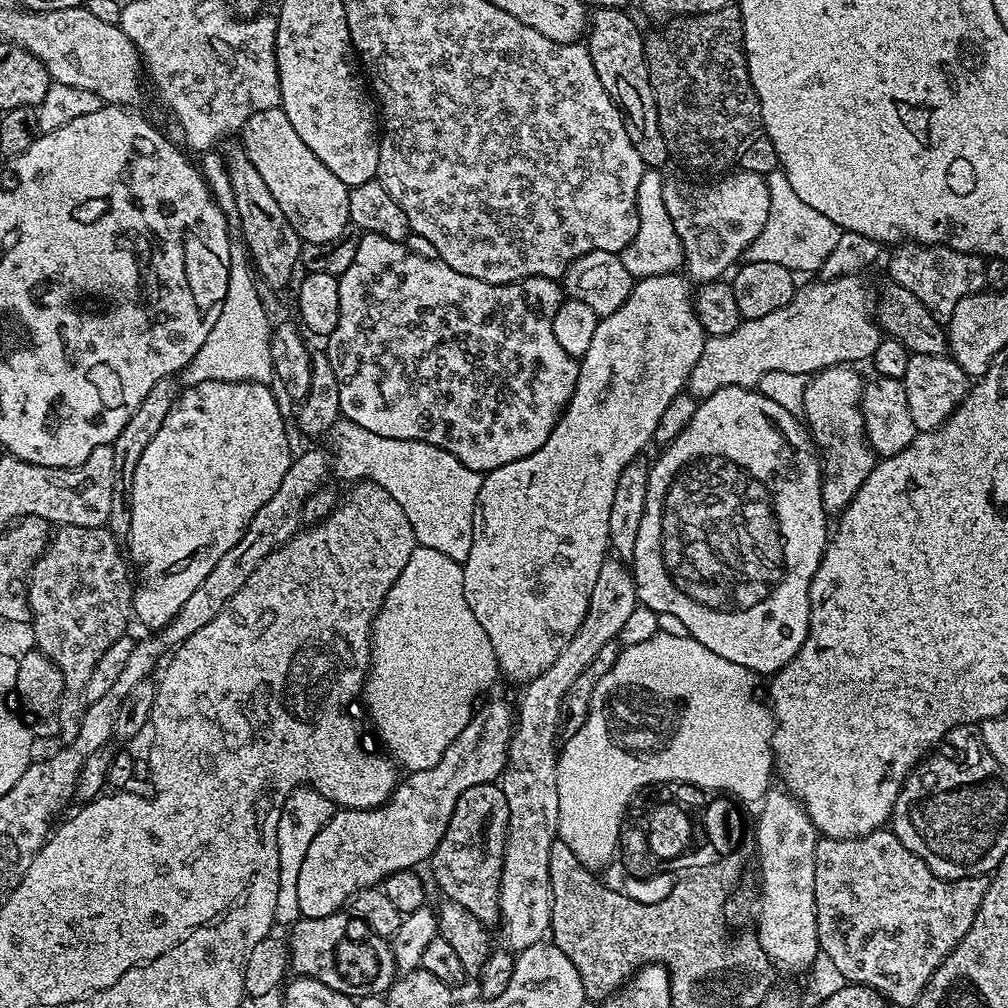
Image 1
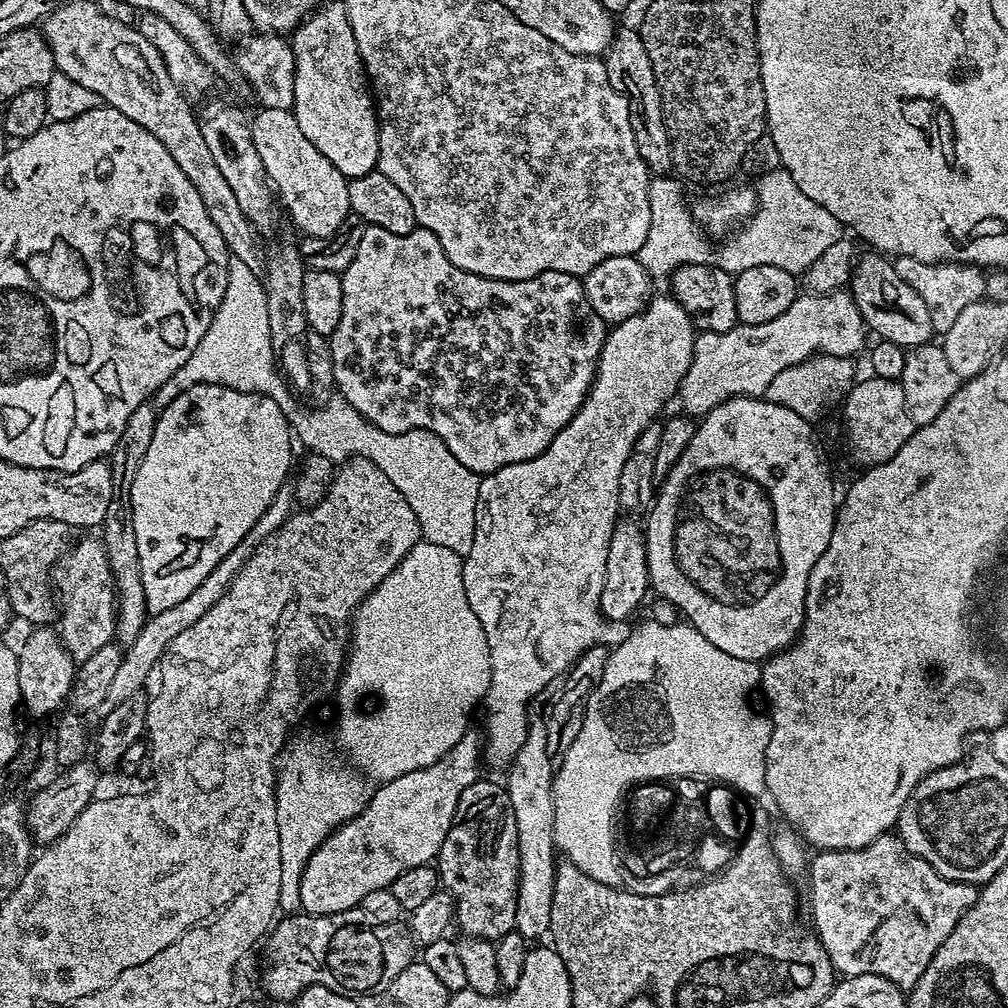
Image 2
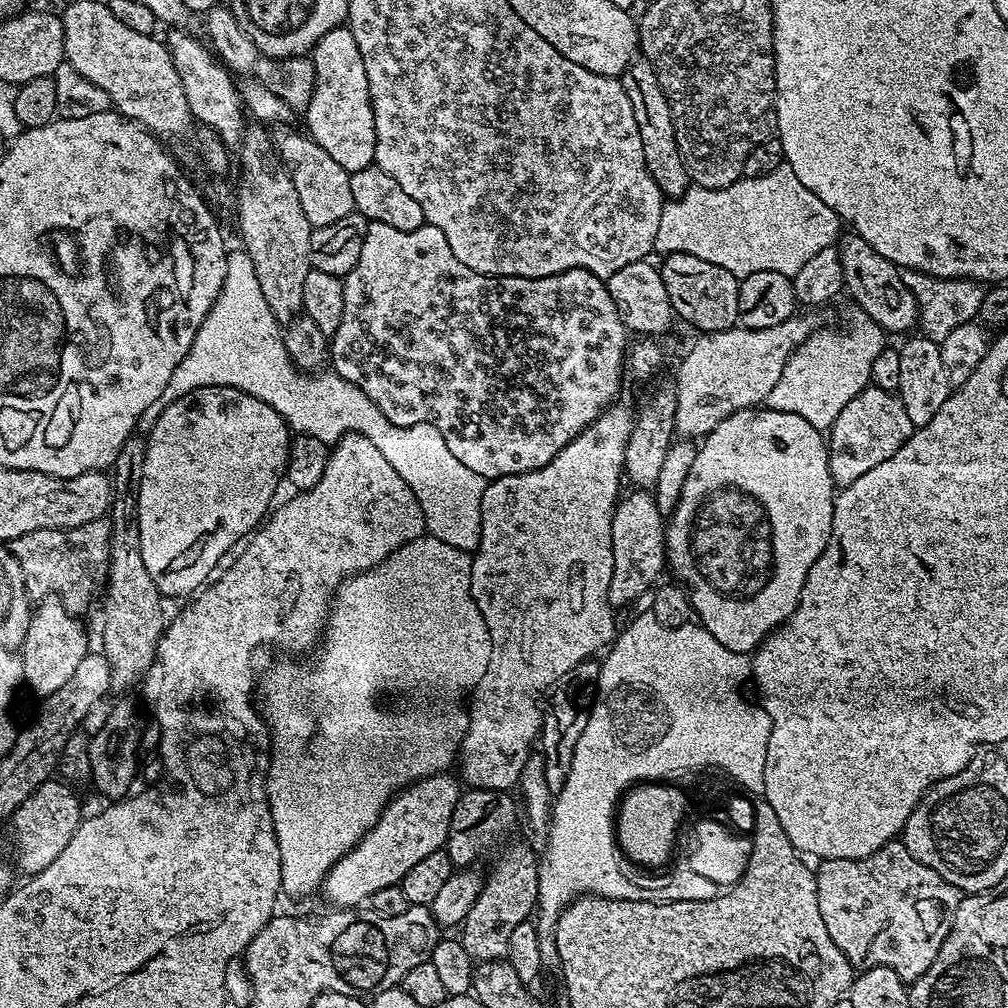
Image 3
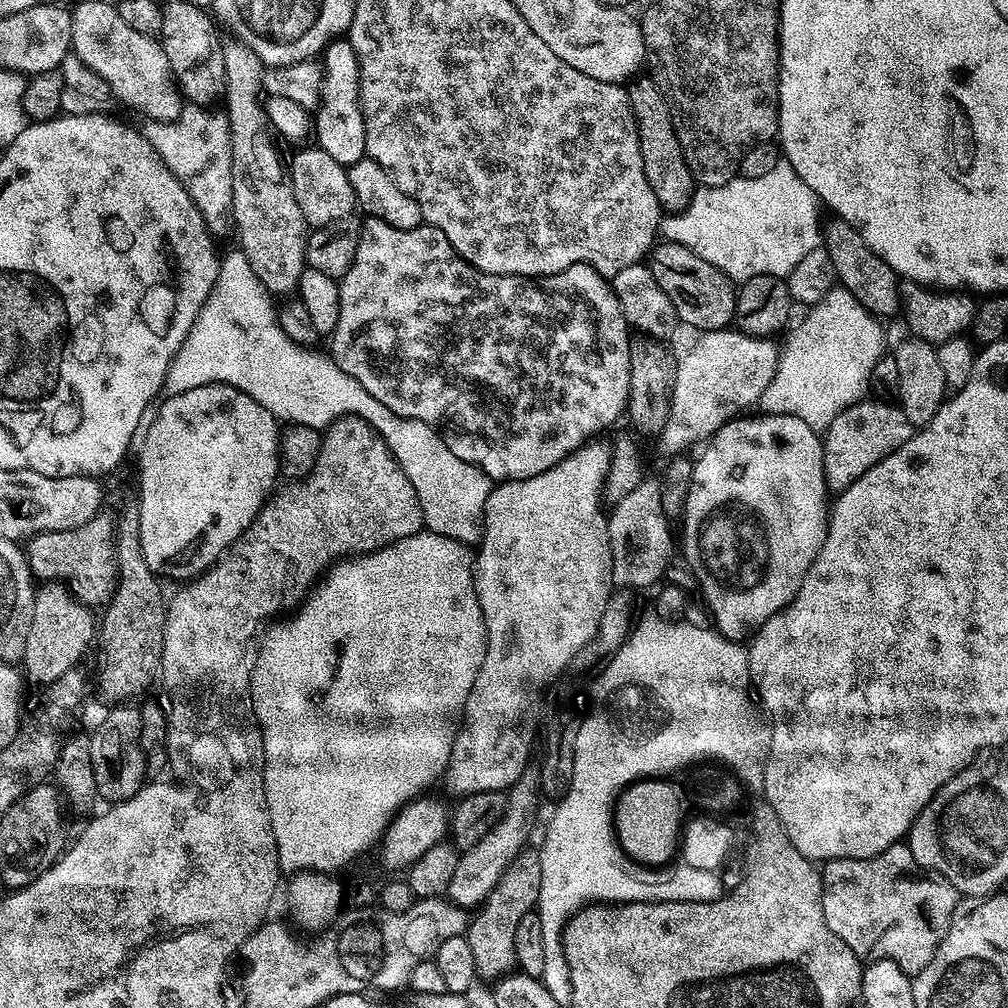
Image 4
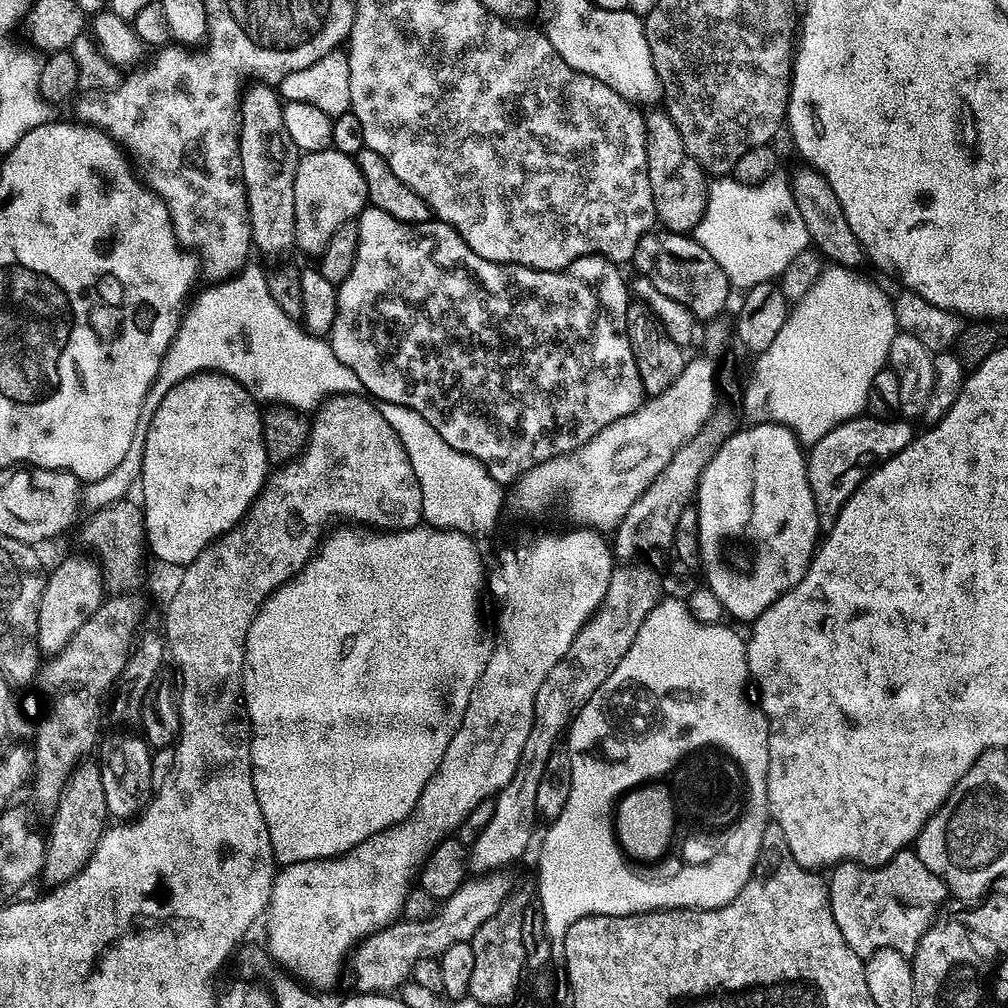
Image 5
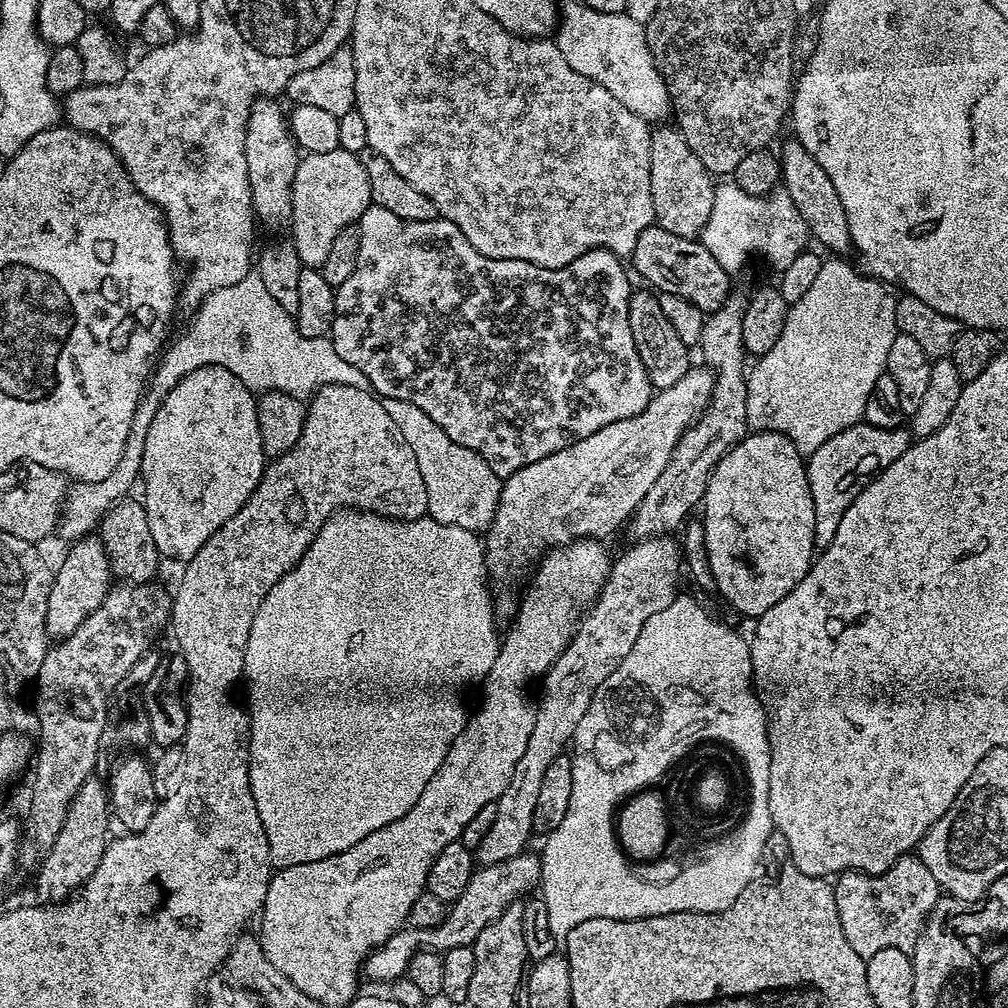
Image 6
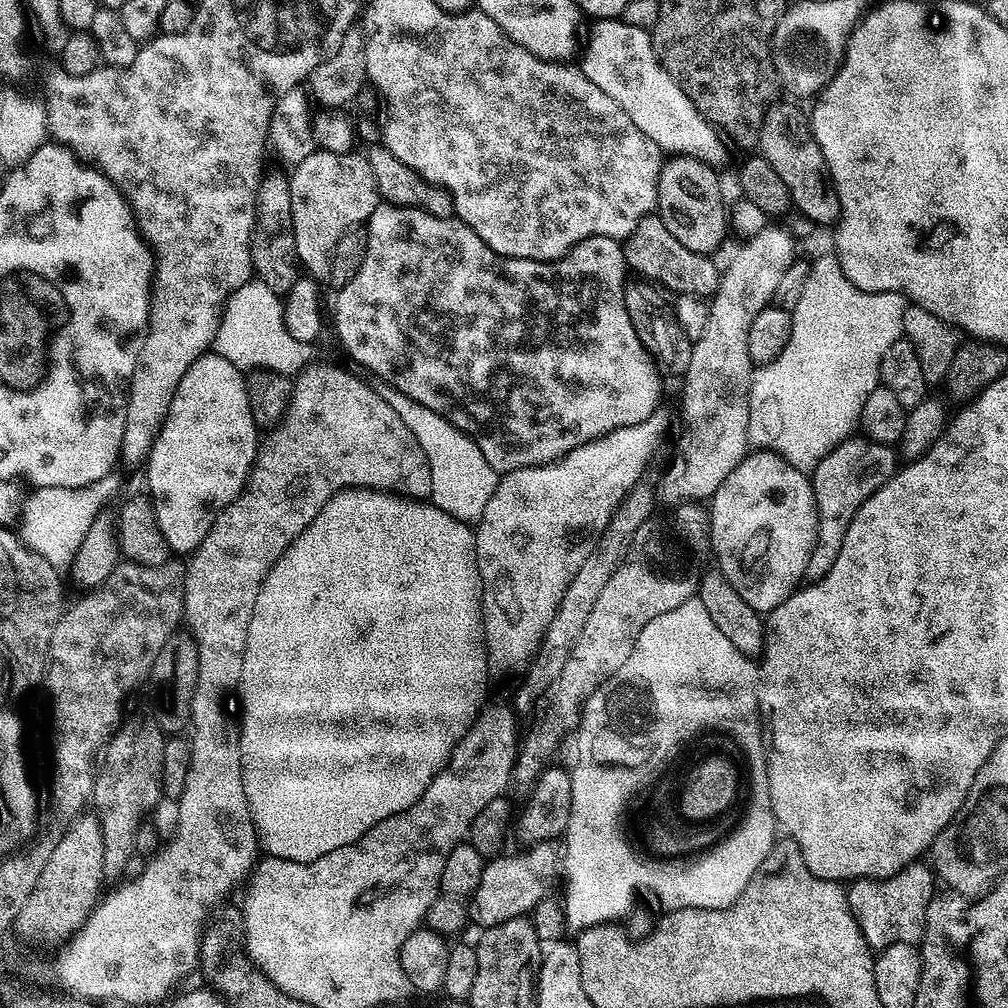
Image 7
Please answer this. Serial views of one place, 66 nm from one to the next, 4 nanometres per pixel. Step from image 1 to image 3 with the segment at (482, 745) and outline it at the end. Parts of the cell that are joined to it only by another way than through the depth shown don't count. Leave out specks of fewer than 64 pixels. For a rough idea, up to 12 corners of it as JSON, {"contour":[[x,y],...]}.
{"contour":[[459,781],[401,789],[323,877],[359,907],[447,843]]}

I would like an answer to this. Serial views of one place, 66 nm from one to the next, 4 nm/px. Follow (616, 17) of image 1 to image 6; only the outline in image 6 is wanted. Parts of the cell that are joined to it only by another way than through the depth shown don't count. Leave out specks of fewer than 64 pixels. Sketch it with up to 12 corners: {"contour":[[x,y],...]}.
{"contour":[[679,127],[652,128],[655,223],[694,240],[717,185]]}

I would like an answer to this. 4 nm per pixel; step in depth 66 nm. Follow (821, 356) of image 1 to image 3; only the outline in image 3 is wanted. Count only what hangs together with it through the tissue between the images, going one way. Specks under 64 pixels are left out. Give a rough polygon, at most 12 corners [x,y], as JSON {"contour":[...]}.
{"contour":[[813,325],[697,335],[680,364],[676,429],[707,436],[767,401]]}

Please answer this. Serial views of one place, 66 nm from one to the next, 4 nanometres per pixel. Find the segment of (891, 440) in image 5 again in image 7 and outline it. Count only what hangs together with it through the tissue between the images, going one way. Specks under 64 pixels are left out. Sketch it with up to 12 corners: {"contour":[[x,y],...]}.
{"contour":[[853,434],[811,469],[818,530],[806,573],[834,566],[874,490],[898,471],[891,444]]}

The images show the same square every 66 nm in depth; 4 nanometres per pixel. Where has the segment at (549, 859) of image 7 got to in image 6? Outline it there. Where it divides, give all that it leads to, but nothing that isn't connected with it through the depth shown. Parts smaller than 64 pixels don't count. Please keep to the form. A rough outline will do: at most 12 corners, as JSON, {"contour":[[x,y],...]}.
{"contour":[[537,853],[477,867],[433,928],[376,945],[367,979],[395,982],[415,952],[471,945],[541,887]]}

